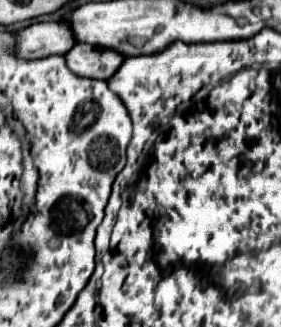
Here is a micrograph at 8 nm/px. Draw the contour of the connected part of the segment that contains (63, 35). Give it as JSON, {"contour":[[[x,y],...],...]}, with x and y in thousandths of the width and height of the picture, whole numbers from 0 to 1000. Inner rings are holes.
{"contour":[[[246,61],[117,73],[89,92],[68,92],[60,122],[68,171],[96,171],[103,183],[117,183],[125,171],[231,165],[274,135]]]}

